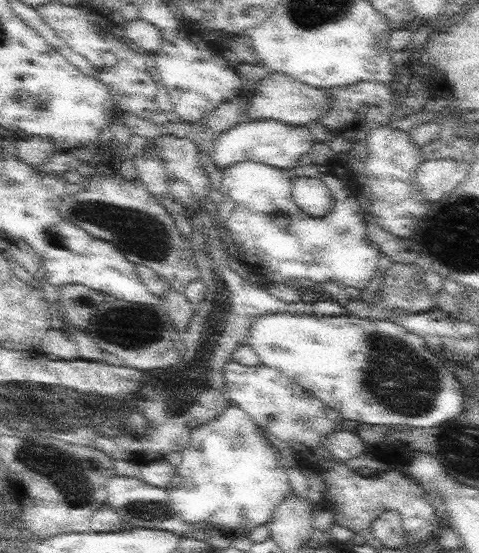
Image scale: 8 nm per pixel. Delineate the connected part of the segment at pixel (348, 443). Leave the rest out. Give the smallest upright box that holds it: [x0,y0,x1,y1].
[323,428,374,462]

